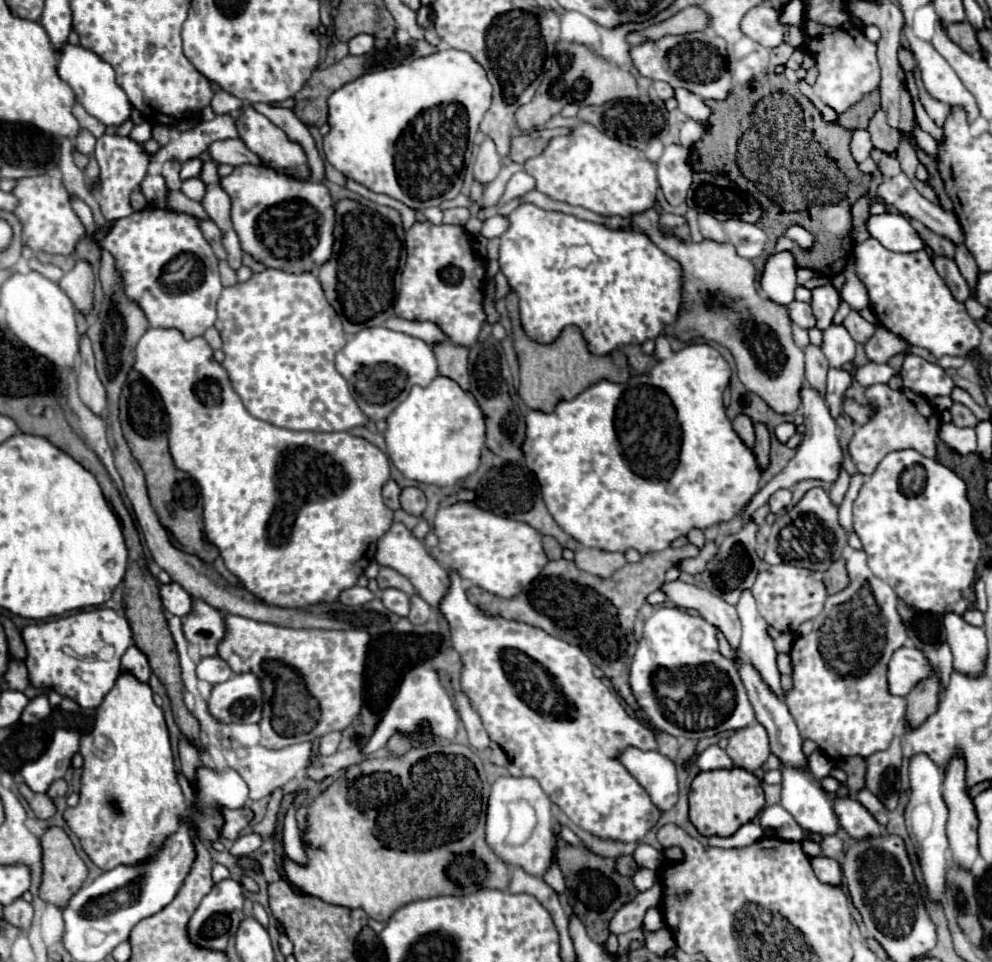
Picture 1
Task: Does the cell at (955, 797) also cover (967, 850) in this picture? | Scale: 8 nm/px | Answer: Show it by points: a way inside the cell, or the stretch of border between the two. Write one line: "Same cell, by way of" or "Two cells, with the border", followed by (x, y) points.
Same cell, by way of (962, 825)

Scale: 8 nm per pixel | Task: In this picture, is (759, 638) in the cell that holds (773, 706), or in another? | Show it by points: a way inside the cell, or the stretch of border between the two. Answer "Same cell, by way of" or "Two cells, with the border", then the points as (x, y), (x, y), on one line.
Two cells, with the border (741, 657), (751, 662), (755, 671), (763, 679), (764, 684), (767, 684), (767, 687), (777, 697), (784, 698)

